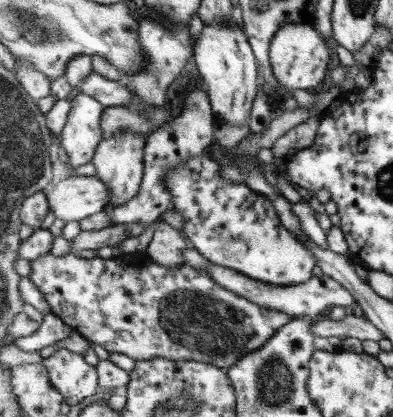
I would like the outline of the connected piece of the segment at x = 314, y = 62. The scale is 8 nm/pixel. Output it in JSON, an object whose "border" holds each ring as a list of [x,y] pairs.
{"border":[[[292,23],[275,35],[271,41],[271,66],[278,82],[284,88],[312,89],[321,86],[328,76],[328,63],[330,63],[330,48],[322,34],[315,28],[314,23]]]}

